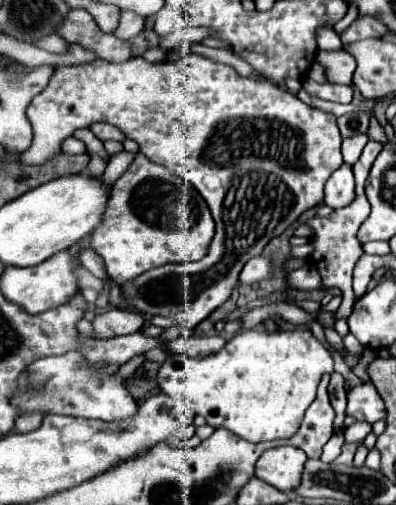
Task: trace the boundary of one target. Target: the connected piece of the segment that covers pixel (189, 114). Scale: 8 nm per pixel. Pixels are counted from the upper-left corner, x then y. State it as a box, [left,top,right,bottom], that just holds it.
[21,55,343,333]

